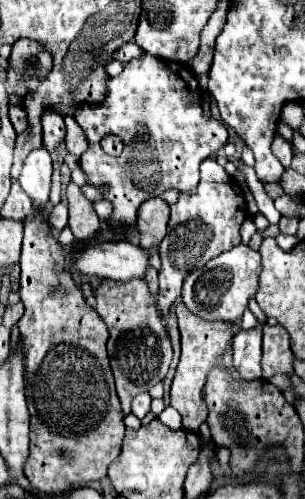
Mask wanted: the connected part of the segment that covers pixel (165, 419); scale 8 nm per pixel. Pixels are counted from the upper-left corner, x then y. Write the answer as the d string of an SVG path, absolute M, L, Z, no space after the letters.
M168 406L160 416L158 416L158 420L164 424L164 426L168 426L168 428L172 428L172 430L178 430L178 428L182 428L182 424L180 424L180 414L172 408L172 406Z

